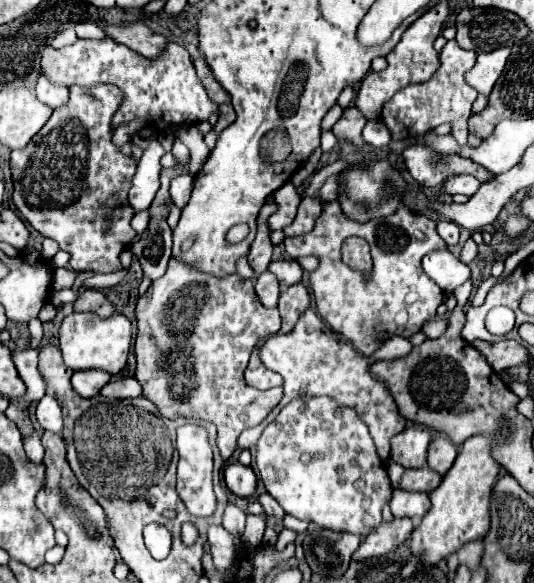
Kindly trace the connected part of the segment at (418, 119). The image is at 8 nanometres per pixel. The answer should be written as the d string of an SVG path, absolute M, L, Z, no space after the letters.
M448 40L446 46L440 52L442 66L440 70L424 84L410 84L396 92L396 96L384 104L384 110L380 114L380 120L390 132L390 138L402 140L402 138L412 138L420 136L430 128L436 128L438 124L450 124L450 134L454 140L464 146L468 138L468 118L472 114L472 104L478 98L478 92L470 88L464 80L464 72L470 70L476 64L476 52L464 50L456 44L456 40Z

